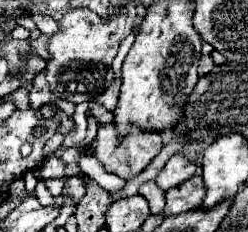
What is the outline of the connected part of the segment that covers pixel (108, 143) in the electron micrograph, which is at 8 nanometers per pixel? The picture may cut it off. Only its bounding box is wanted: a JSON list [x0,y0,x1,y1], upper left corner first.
[75,123,163,179]

